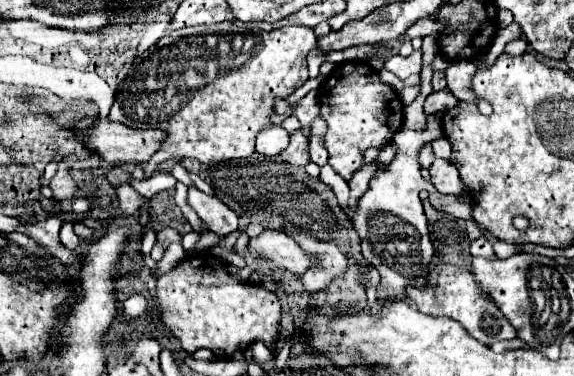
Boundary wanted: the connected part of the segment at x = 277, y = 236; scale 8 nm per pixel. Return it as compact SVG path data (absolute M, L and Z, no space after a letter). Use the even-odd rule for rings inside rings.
M264 229L260 235L250 237L248 249L250 253L284 267L294 275L302 275L310 267L310 257L300 249L300 245L276 229Z

